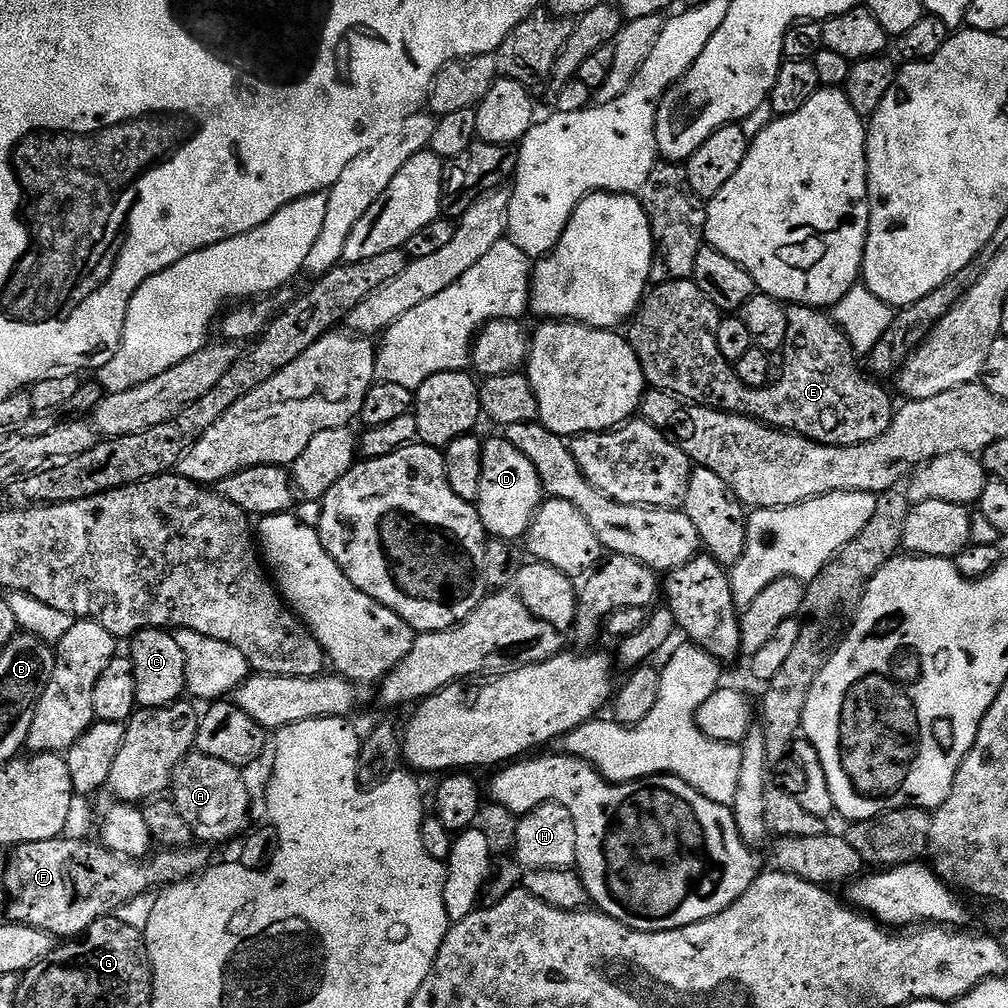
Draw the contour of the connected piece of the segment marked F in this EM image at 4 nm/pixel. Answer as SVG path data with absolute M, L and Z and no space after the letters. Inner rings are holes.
M59 836L53 840L47 840L46 842L30 842L29 844L17 844L15 848L11 849L10 855L12 856L8 860L8 869L4 872L4 888L8 891L8 916L7 919L13 924L25 924L31 928L37 928L43 932L49 932L54 938L79 938L84 935L90 926L94 926L94 922L98 922L104 916L111 916L119 913L120 907L123 904L131 902L135 896L144 896L151 888L155 890L163 889L165 886L171 886L174 884L181 884L183 880L191 880L193 876L200 875L205 868L209 867L210 860L208 856L203 852L205 850L200 846L189 846L187 848L170 848L167 850L157 851L155 854L149 855L143 860L127 860L124 856L114 854L109 848L104 847L99 842L93 842L91 844L88 840L68 840L64 836Z

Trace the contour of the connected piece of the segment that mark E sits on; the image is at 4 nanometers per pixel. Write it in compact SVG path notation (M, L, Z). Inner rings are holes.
M693 279L655 285L640 301L626 331L628 345L642 366L645 381L652 388L661 388L690 404L736 412L819 444L865 444L890 430L894 415L891 394L880 385L883 383L879 379L865 371L852 343L827 311L788 308L786 342L782 349L784 373L780 381L778 376L775 382L762 388L746 386L736 376L733 361L722 358L715 333L721 315Z

